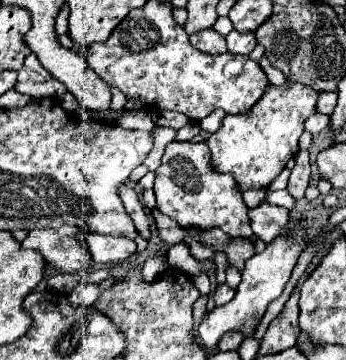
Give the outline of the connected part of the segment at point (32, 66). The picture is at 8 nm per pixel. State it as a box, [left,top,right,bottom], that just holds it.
[19,53,51,81]

